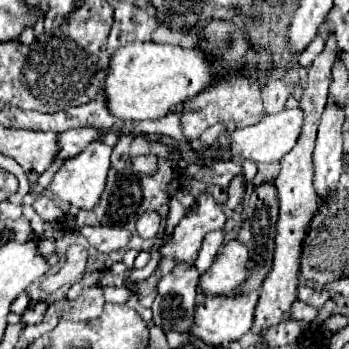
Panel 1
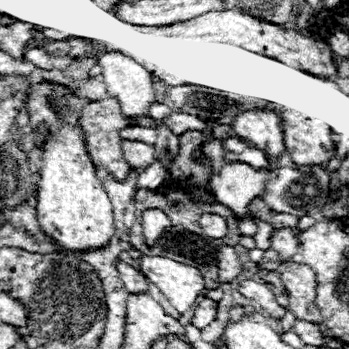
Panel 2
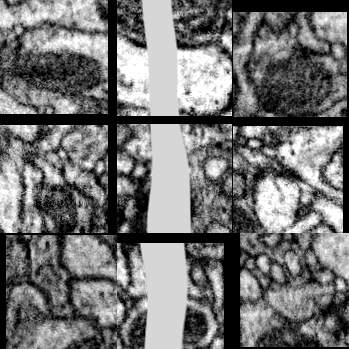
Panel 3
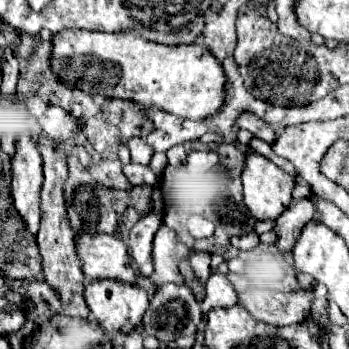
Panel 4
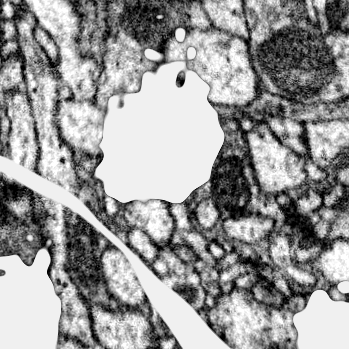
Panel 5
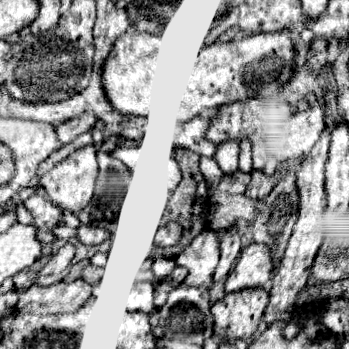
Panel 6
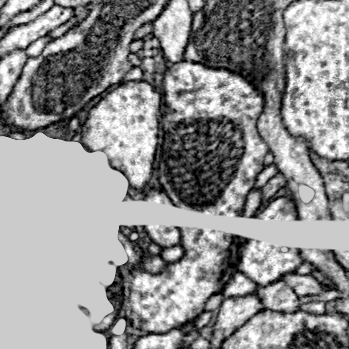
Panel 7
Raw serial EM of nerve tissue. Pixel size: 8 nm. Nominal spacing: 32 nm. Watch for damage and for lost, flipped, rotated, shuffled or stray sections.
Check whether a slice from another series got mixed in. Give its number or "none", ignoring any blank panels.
7

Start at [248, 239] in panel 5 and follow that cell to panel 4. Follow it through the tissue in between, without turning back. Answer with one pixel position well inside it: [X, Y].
[246, 243]

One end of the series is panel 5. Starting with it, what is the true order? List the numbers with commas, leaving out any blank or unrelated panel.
5, 1, 2, 6, 4, 3

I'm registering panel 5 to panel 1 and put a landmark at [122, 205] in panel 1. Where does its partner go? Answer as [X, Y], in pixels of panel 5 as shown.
[234, 194]

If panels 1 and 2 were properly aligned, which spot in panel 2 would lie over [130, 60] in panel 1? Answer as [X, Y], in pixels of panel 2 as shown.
[55, 230]

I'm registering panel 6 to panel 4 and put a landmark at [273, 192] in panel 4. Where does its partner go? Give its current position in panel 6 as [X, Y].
[66, 188]

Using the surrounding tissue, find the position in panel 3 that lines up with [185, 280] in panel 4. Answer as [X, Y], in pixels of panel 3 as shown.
[199, 289]

